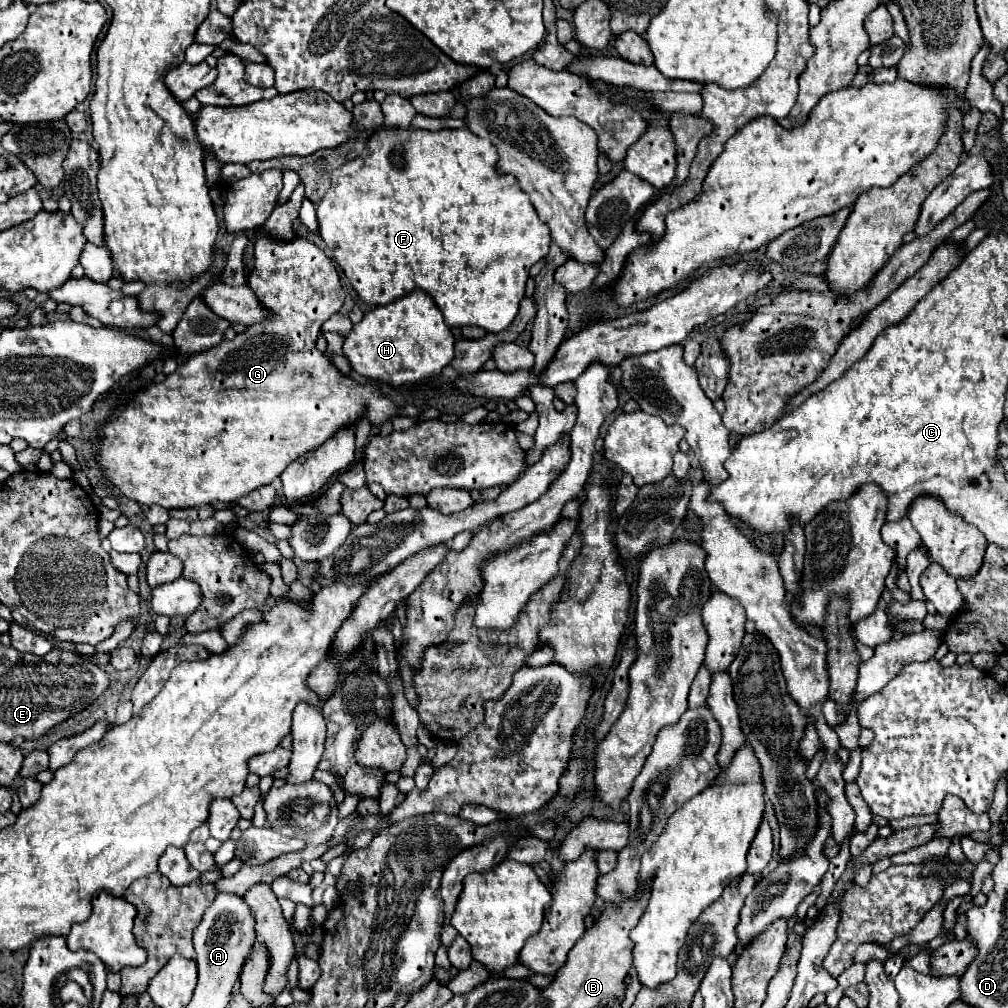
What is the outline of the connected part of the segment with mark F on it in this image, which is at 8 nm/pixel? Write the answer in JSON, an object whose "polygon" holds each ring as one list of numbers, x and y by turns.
{"polygon":[[382,126,378,132,372,134,372,138,366,142,366,148,360,156,354,160,348,160,346,164,338,166,332,172,330,178,330,188,324,194,324,198,318,202,316,212,318,212,318,232,324,238,326,246,332,250,338,266,344,270,346,278,358,292,358,296,368,302,368,304,390,304,396,298,402,298,410,294,410,290,420,288,426,294,434,298,438,308,444,314,446,324,450,326,480,326,488,332,502,332,508,328,508,324,516,318,518,314,518,304,524,298,524,284,528,280,528,270,542,260,548,254,550,248,550,234,546,224,538,218,530,198,522,188,516,184,514,176,498,174,494,170,494,164,498,162,498,152,496,146,472,134,470,130,458,128,458,130,442,130,442,132,426,132,426,130,416,130,416,128,388,128]]}

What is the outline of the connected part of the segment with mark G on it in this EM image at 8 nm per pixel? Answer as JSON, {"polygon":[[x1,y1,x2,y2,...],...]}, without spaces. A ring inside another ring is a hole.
{"polygon":[[260,226,256,230,256,242,254,242,254,258,256,258,256,266,254,266,254,272,250,274,250,288,254,290,254,294,258,296,258,300,270,310,274,312,274,318,270,320,264,320,262,324,252,324,248,326,246,332,242,334,236,334,234,340,222,340,222,344,210,348,210,350,204,350,204,352,198,352,198,354,192,354,190,358,186,358,176,372,172,372,170,376,166,376,162,382,150,382,146,388,142,388,142,392,138,392,138,396,134,396,134,400,130,404,126,404,126,408,122,408,122,412,118,412,118,416,108,416,98,434,94,436,92,440,92,446,94,446,94,454,96,454,96,462,100,466,100,472,102,476,114,484,126,498,138,502,138,504,160,504,164,508,190,508,190,506,198,506,198,504,210,504,210,502,234,502,238,500,240,496,246,496,248,492,260,488,260,486,266,486,270,484,274,478,278,478,282,474,282,470,292,462,296,460,298,456,302,456,304,452,310,452,318,446,322,446,328,438,332,438,340,428,344,426,350,426,354,424,362,414,364,414,364,404,366,404,366,414,370,418,370,422,374,426,380,426,384,420,388,420,392,414,396,414,396,406,394,402,390,400,388,394,382,392,380,384,372,382,372,380,366,380,364,384,362,382,356,382,354,378,348,378,348,376,342,376,330,362,328,356,324,356,322,352,318,352,316,348,316,336,320,336,320,326,330,318,334,316,340,306,344,304,344,290,342,290,342,284,340,284,340,278,338,278,338,272,332,264,332,260,324,254,324,250,320,250,316,244,312,244,310,240,302,238,302,236,294,236,290,242,284,242,284,240,278,240,274,238,272,234,268,234,264,230,264,226]]}

